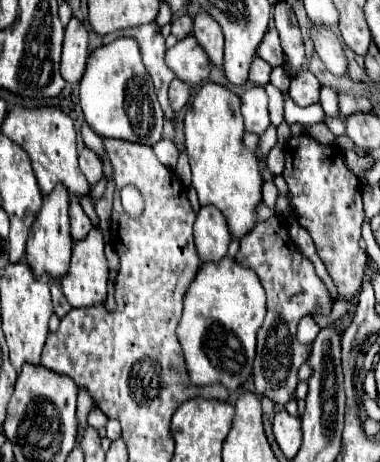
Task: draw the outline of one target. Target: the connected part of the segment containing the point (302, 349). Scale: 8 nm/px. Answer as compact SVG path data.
M273 215L265 223L255 225L241 239L241 247L235 259L259 275L267 293L267 315L257 331L257 357L253 367L255 391L263 397L269 397L273 403L285 405L295 397L297 371L309 355L309 345L301 345L295 339L297 323L303 315L331 315L333 301L325 283L317 277L313 263L291 241L287 223L279 215Z

